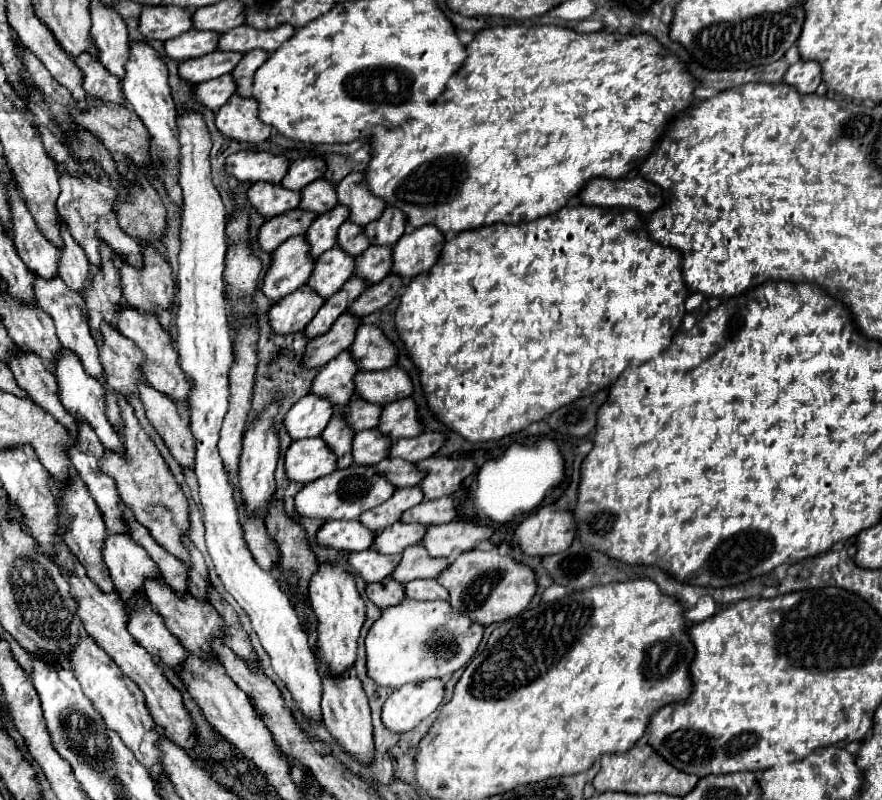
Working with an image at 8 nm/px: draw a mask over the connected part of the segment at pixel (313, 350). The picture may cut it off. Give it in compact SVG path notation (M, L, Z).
M343 313L343 317L339 317L339 321L335 321L335 325L325 335L315 337L311 345L307 345L307 365L323 367L341 351L347 351L347 347L355 341L355 331L359 325L359 317Z

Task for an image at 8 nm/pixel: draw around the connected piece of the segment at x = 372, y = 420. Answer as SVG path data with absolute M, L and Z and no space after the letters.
M357 397L343 407L343 417L347 417L347 423L357 433L363 429L375 429L379 425L381 411L383 411L383 405L375 405Z

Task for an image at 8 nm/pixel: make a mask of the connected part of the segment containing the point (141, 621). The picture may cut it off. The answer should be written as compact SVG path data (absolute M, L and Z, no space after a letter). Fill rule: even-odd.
M143 599L139 601L137 609L131 611L129 633L135 637L135 641L139 641L139 645L147 649L147 653L151 653L155 659L175 671L187 659L185 647L173 633L167 631L159 613L155 613L151 605Z

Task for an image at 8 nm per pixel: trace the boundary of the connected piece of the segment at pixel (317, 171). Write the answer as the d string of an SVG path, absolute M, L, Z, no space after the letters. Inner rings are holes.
M305 157L305 159L297 159L291 163L289 173L285 175L285 179L281 181L281 185L285 189L293 189L293 191L301 191L305 185L309 185L311 181L323 177L327 171L327 163L321 157ZM293 183L303 183L303 185L293 185Z

